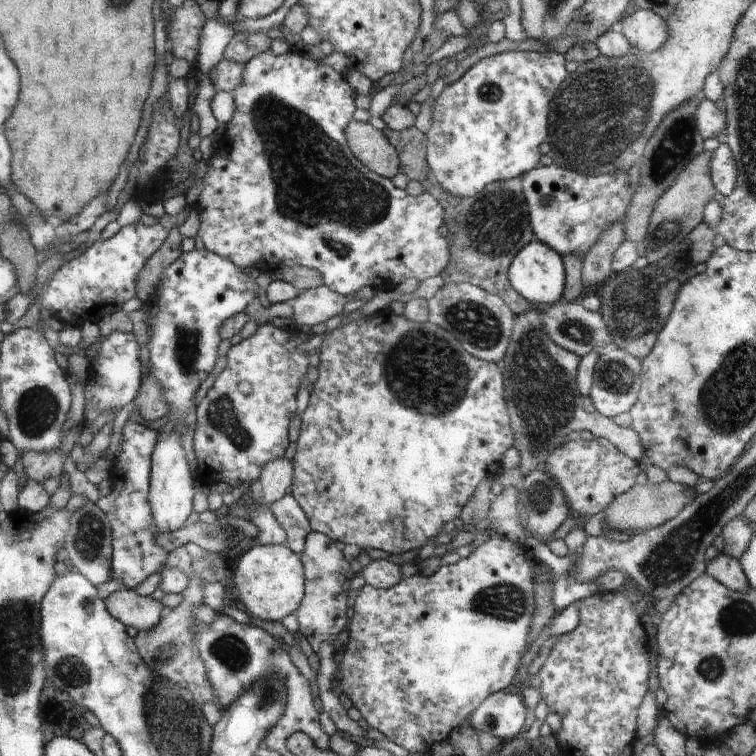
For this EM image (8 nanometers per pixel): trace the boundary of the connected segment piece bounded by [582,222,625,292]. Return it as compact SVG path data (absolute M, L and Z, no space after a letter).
M616 222L608 230L604 230L600 240L588 250L583 258L582 282L585 292L594 291L598 284L612 274L612 256L624 241L623 222Z

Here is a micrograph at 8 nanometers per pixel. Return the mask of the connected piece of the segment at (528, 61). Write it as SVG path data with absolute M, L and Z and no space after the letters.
M502 52L482 58L459 80L447 85L433 101L432 126L427 136L427 162L432 174L454 196L478 195L487 184L526 175L544 160L548 146L548 112L560 84L568 76L564 55L557 52Z

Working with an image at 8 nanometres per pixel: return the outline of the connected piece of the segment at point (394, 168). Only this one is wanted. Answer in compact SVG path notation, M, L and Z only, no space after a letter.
M351 120L347 128L348 144L355 156L372 172L391 179L401 171L399 153L387 135L368 122Z

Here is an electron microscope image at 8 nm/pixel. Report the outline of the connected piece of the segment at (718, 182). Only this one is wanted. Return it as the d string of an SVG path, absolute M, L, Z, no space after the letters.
M720 143L711 158L711 180L715 190L728 196L736 190L738 170L734 166L735 158L726 143Z

